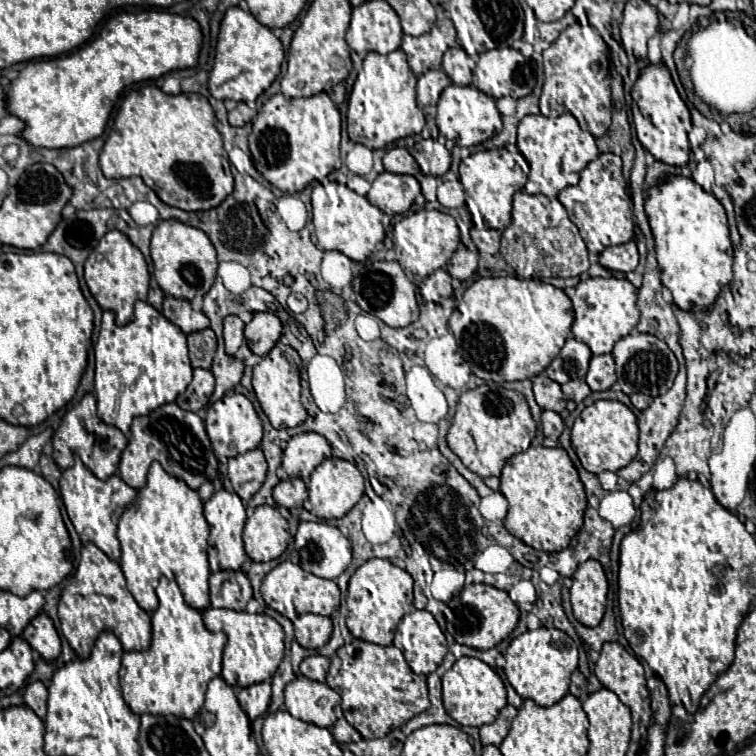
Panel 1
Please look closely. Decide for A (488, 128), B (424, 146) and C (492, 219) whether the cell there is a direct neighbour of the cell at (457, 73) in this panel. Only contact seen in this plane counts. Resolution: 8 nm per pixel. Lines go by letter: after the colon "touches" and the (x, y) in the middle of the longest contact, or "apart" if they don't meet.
A: touches (462, 85)
B: apart
C: apart

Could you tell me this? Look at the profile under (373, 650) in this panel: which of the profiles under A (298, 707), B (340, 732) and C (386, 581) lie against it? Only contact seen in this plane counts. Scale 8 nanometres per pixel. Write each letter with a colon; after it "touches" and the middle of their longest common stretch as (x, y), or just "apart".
A: touches (337, 694)
B: touches (352, 726)
C: touches (373, 642)

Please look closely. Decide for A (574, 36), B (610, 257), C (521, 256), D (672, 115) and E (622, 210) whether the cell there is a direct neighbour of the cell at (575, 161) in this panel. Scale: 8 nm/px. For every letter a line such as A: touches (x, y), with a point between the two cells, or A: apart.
A: touches (561, 115)
B: apart
C: touches (539, 193)
D: apart
E: touches (579, 176)

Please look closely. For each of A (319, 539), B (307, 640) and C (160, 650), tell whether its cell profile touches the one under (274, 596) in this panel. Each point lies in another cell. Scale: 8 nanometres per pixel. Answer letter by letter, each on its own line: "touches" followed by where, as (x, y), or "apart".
A: touches (314, 574)
B: touches (314, 613)
C: apart

